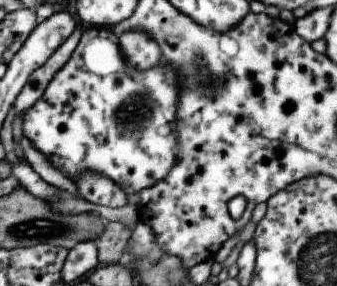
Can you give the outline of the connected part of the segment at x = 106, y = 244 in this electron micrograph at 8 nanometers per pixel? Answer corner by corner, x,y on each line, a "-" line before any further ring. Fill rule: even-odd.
107,221
103,235
96,241
98,261
103,265
117,264
124,260
122,253
131,237
131,229
123,223

